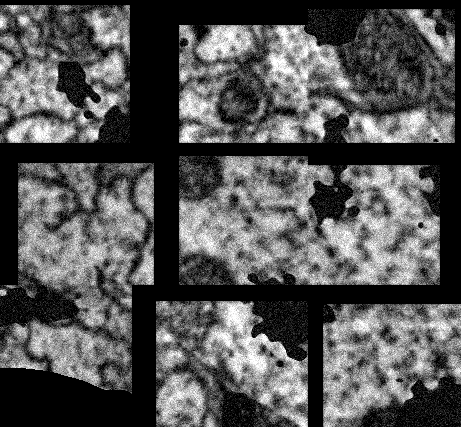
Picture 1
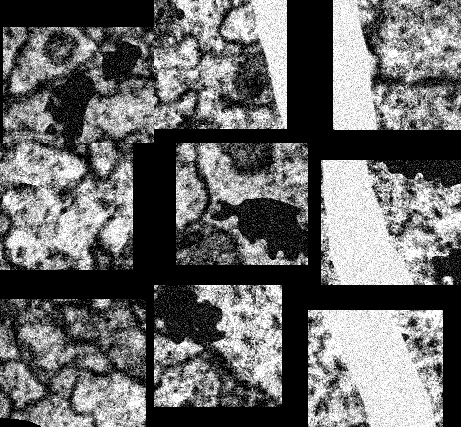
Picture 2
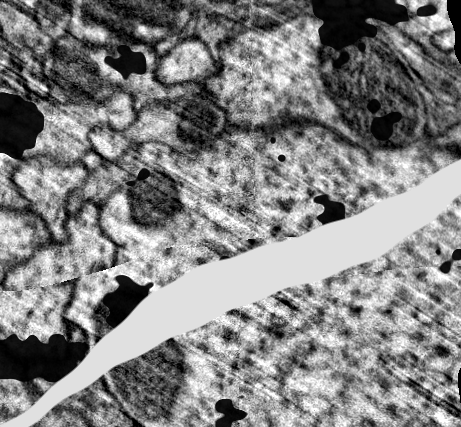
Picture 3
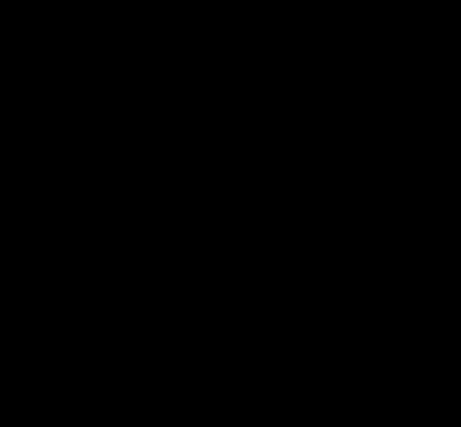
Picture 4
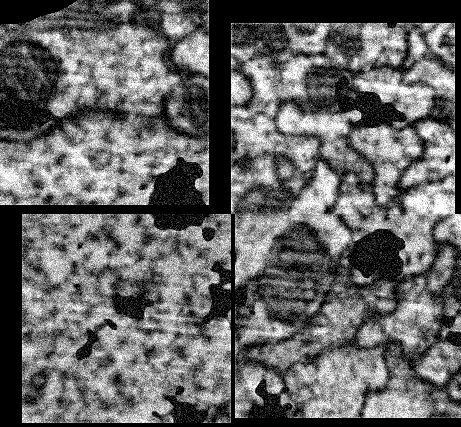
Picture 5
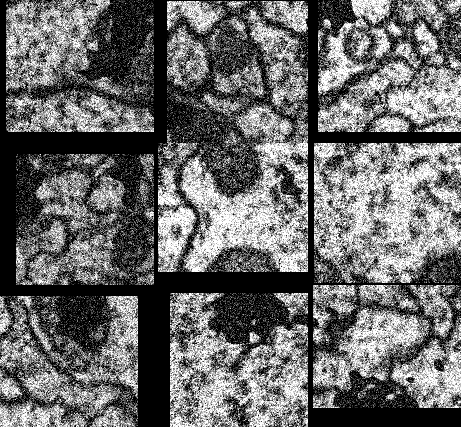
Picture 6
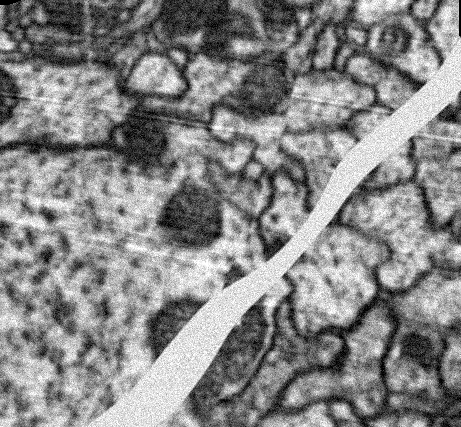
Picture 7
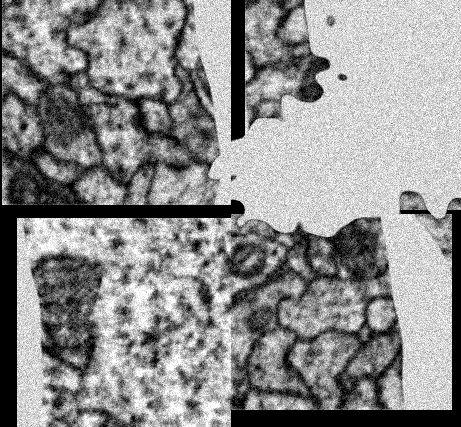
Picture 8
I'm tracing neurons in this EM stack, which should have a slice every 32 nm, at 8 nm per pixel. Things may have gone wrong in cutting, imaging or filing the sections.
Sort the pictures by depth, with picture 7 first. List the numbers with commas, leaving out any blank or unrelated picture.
7, 3, 1, 6, 8, 2, 5

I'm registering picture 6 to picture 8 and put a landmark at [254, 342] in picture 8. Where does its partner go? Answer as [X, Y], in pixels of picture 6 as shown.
[366, 124]

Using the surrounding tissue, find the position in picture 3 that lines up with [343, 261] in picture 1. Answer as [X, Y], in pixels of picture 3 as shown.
[334, 319]

